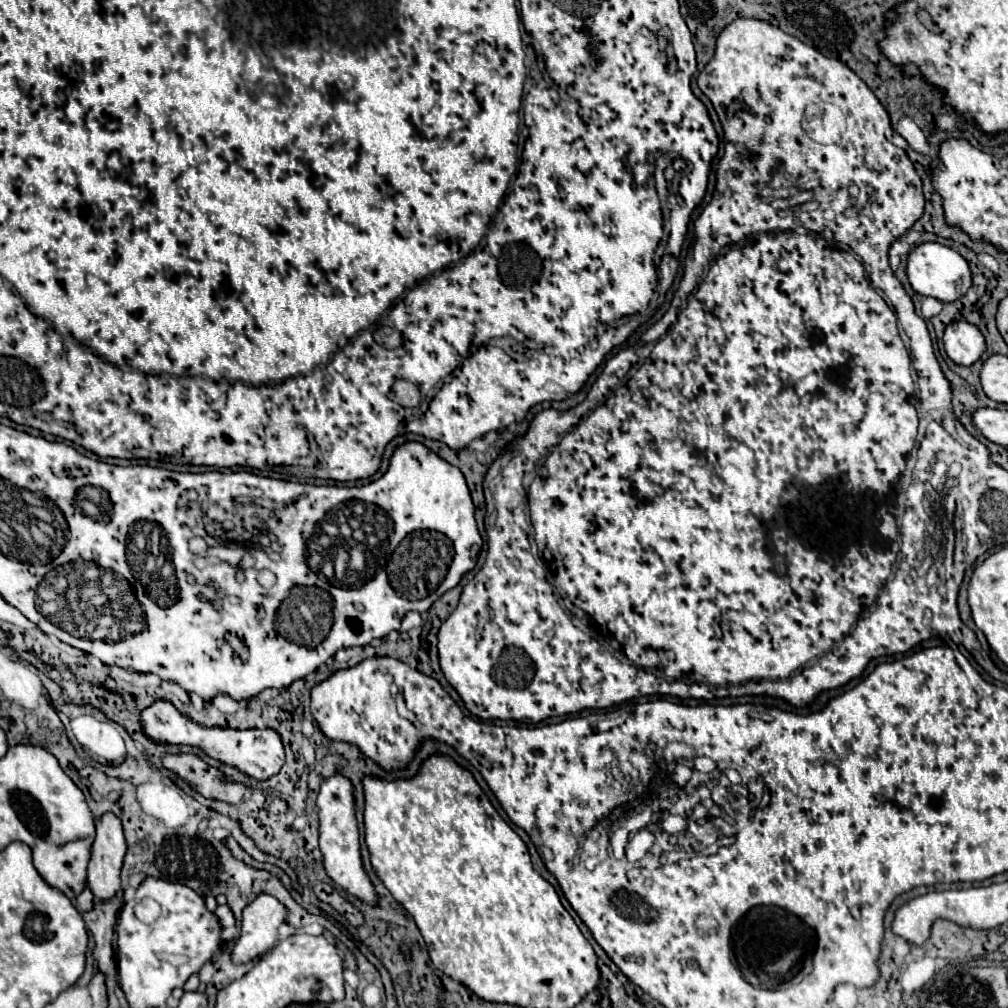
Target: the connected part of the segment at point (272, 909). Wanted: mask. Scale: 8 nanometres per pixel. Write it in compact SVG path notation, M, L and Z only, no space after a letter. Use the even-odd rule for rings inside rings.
M260 894L242 912L242 934L232 950L236 964L268 952L278 940L278 928L286 922L288 908L272 894Z

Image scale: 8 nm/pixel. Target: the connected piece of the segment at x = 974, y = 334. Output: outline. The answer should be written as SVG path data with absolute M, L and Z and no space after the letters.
M954 320L944 330L946 354L958 366L972 366L980 358L984 346L982 332L966 320Z

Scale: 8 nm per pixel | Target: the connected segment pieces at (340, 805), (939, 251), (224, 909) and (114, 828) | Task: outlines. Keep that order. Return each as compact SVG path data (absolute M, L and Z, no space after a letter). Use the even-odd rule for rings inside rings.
M334 774L322 784L318 794L318 814L320 814L320 850L324 854L324 868L328 876L338 886L346 888L352 896L368 904L374 904L376 892L362 868L358 830L356 830L356 818L354 818L354 794L352 794L352 784L346 776Z
M924 242L924 244L916 246L908 256L906 274L908 274L912 288L918 294L932 296L940 302L954 302L960 296L964 296L968 292L968 288L972 286L968 262L958 252L954 252L950 246L938 244L938 242Z
M228 904L218 906L218 908L216 908L216 916L220 916L220 924L222 924L224 928L230 928L230 926L236 924L236 920L234 920L234 912L232 912L232 908L230 908Z
M104 812L96 820L96 838L88 862L88 886L96 898L108 900L120 888L120 868L126 854L122 820Z

